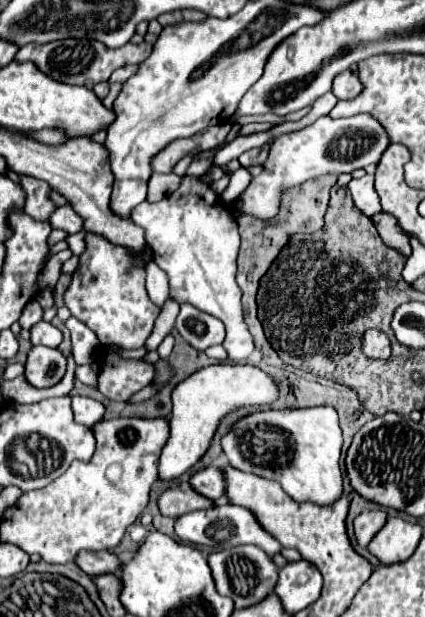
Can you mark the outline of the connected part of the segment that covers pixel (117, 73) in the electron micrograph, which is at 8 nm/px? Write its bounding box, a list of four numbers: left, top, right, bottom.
[108,64,138,84]

